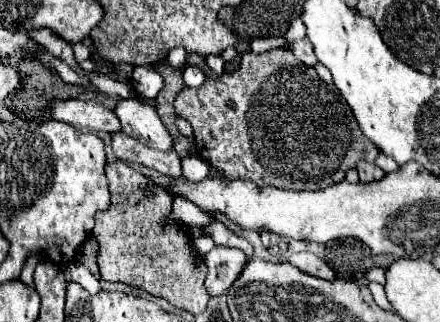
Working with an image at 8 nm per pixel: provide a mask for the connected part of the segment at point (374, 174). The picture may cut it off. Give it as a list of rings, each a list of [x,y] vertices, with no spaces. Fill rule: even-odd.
[[[360,162],[358,166],[358,176],[360,176],[360,182],[376,182],[380,178],[384,178],[384,170],[380,170],[376,164],[368,164],[368,162]]]

